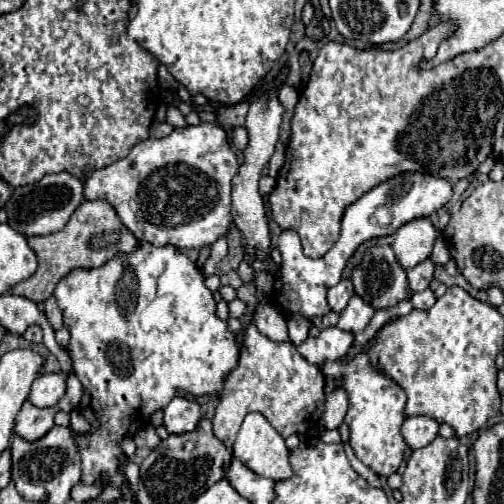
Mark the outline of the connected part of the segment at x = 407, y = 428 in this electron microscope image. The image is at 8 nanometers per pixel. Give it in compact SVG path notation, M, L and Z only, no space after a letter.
M417 415L417 417L407 417L401 425L403 439L411 449L421 449L429 445L439 431L439 423L433 417L427 415Z

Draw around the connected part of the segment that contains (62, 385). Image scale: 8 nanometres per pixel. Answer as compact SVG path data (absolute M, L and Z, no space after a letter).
M45 373L33 381L29 401L35 407L53 407L65 395L67 379L65 373Z

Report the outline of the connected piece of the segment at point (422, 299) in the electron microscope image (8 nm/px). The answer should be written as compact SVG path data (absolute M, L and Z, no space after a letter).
M425 289L423 293L419 293L419 295L413 297L413 307L415 309L425 311L425 309L431 309L433 305L435 305L435 295L433 295L431 289Z

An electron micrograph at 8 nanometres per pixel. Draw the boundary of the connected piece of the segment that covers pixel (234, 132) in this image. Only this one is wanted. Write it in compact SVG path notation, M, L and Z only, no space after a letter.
M233 127L231 129L231 141L235 145L235 149L245 149L247 147L247 131L243 127Z

